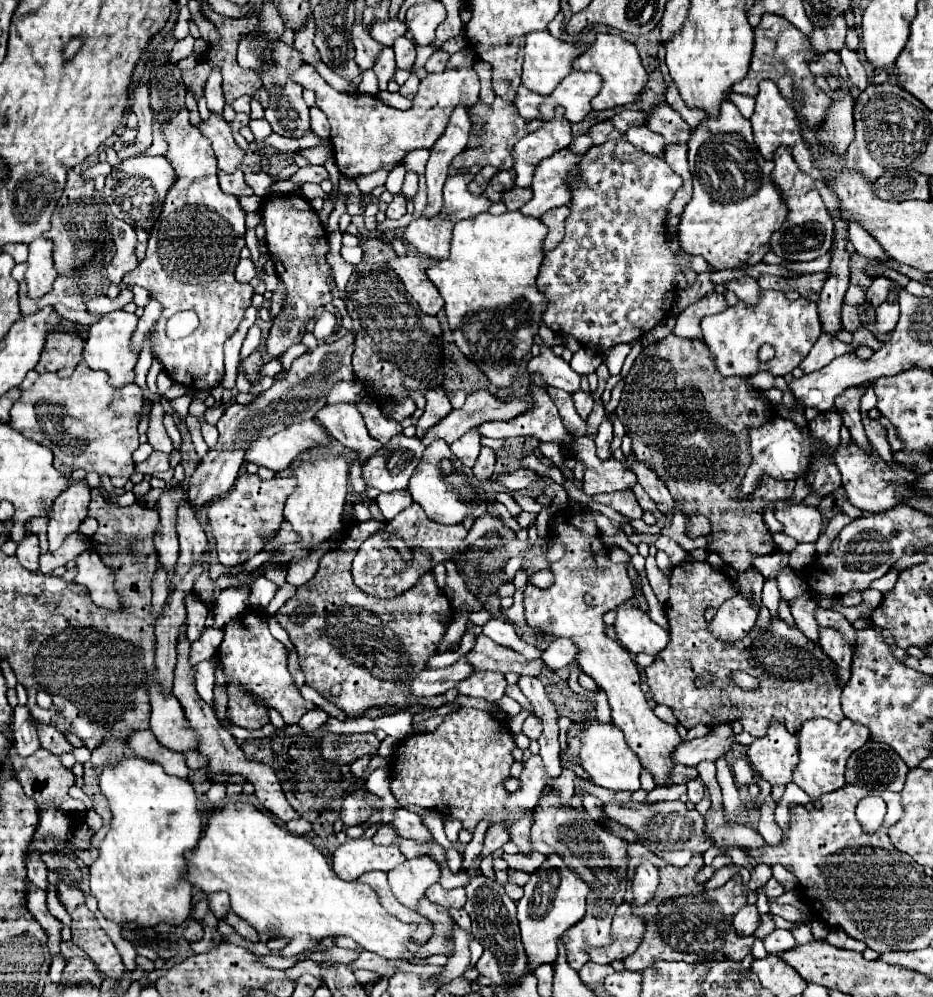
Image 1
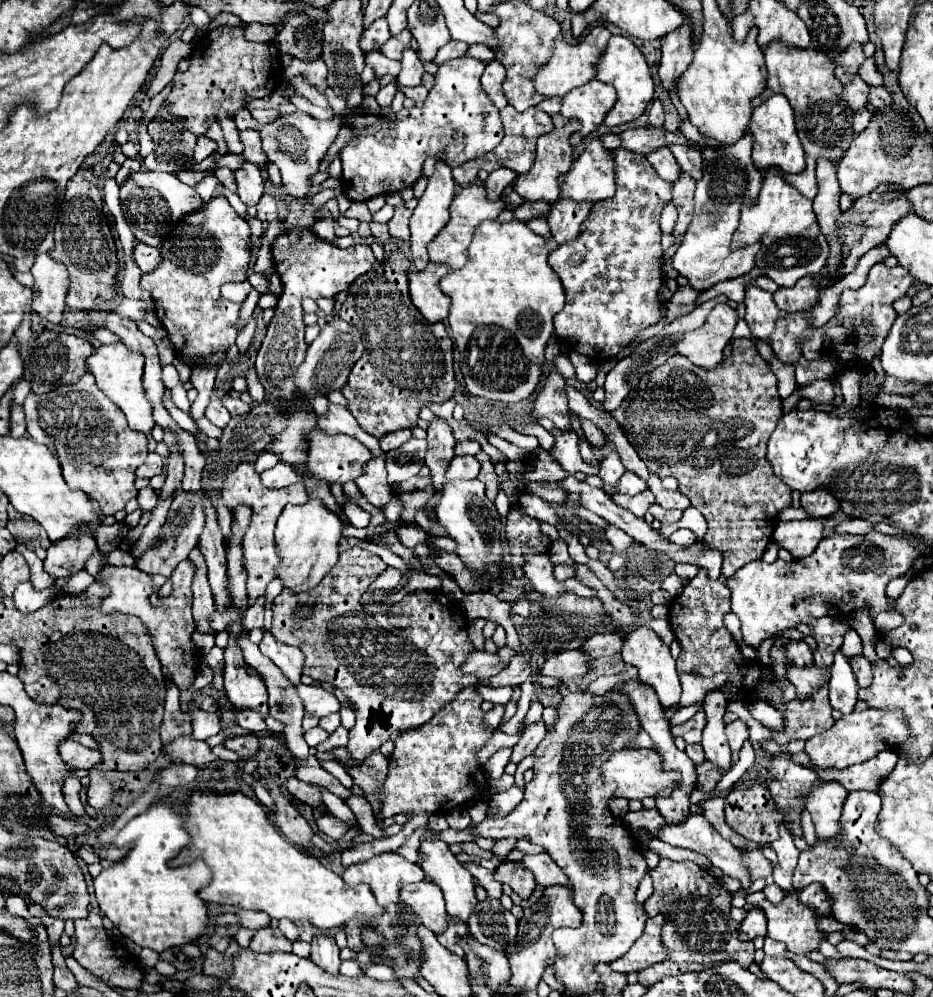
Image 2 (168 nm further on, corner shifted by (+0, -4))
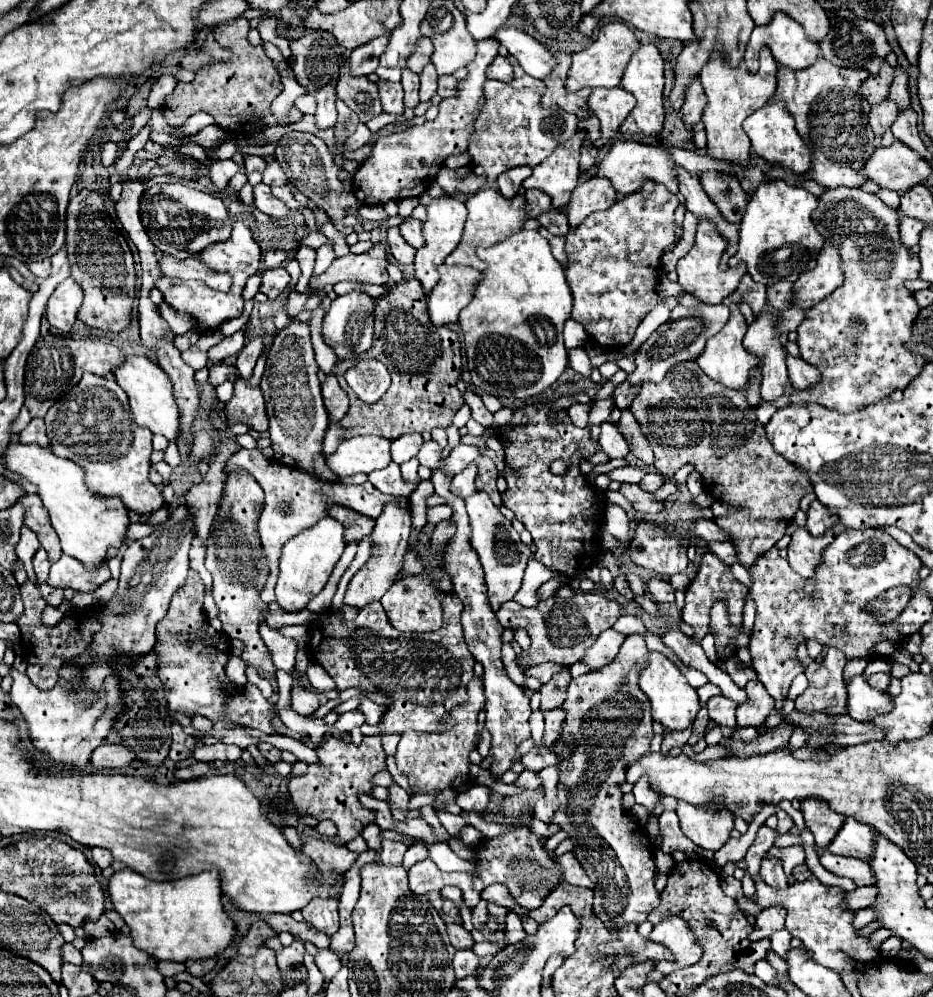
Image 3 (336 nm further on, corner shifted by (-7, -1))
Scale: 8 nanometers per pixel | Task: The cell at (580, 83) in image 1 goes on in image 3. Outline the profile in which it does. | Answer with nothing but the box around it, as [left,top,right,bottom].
[589,87,635,148]

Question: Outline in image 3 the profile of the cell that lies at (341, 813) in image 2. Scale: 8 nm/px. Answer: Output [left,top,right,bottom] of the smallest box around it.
[363,825,381,851]

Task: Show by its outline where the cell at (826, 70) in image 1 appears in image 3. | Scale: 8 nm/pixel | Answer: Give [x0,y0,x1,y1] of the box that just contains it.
[869,99,899,137]

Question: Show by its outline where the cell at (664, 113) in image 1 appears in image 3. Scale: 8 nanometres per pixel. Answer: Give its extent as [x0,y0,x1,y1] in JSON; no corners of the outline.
[699,173,749,223]

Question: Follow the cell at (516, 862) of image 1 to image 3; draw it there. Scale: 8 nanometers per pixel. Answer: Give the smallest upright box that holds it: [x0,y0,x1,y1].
[557,853,593,889]

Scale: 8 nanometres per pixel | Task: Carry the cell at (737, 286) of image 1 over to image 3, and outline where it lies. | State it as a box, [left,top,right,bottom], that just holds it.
[745,313,787,403]

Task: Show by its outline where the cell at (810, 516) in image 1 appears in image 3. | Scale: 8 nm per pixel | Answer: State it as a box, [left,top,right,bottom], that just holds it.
[789,527,833,577]

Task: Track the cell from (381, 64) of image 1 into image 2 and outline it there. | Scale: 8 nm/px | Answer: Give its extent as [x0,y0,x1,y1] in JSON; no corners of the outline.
[376,80,396,106]

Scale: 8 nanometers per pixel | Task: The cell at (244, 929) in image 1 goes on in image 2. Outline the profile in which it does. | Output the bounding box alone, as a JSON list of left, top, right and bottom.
[250,926,292,952]

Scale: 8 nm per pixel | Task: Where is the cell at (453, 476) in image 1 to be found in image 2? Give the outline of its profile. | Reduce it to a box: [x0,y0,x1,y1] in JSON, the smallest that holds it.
[436,480,504,572]

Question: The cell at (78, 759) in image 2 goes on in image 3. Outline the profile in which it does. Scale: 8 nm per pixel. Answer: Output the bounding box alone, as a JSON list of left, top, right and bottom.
[91,743,137,769]

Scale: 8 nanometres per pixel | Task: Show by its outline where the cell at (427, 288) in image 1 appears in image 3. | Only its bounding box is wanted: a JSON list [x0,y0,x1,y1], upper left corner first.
[427,265,483,327]

